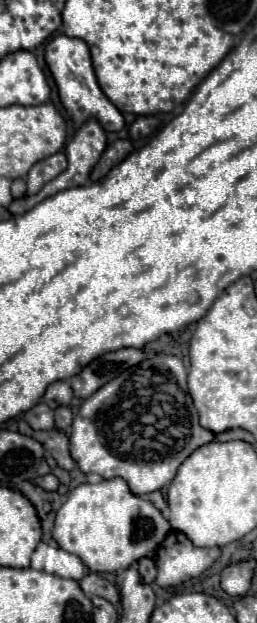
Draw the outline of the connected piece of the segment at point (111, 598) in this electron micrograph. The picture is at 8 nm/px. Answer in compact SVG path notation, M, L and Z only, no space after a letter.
M88 574L80 580L80 588L88 594L88 596L100 596L100 598L106 598L108 602L112 602L114 606L118 606L120 598L118 598L118 590L112 582L104 580L100 574Z

